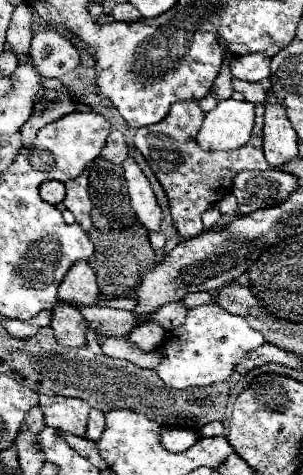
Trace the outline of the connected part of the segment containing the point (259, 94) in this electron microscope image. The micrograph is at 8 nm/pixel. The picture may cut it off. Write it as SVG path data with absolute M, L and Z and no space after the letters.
M232 78L232 86L236 92L244 94L244 98L248 102L264 102L266 100L266 90L262 88L260 82L244 82L244 80L238 80L238 78Z

